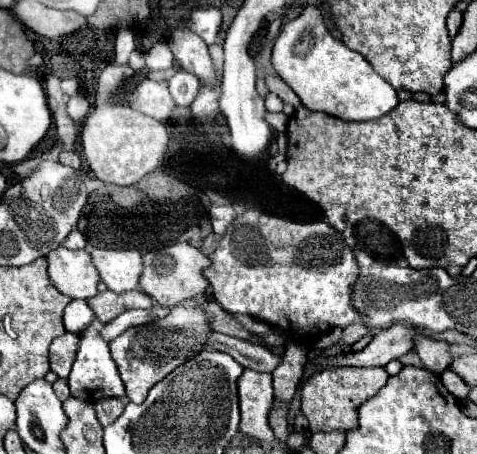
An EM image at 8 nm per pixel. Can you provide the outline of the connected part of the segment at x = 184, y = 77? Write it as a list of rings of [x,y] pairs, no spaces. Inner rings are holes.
[[[179,70],[173,78],[169,78],[169,92],[177,106],[189,108],[199,92],[199,80],[189,72]]]

